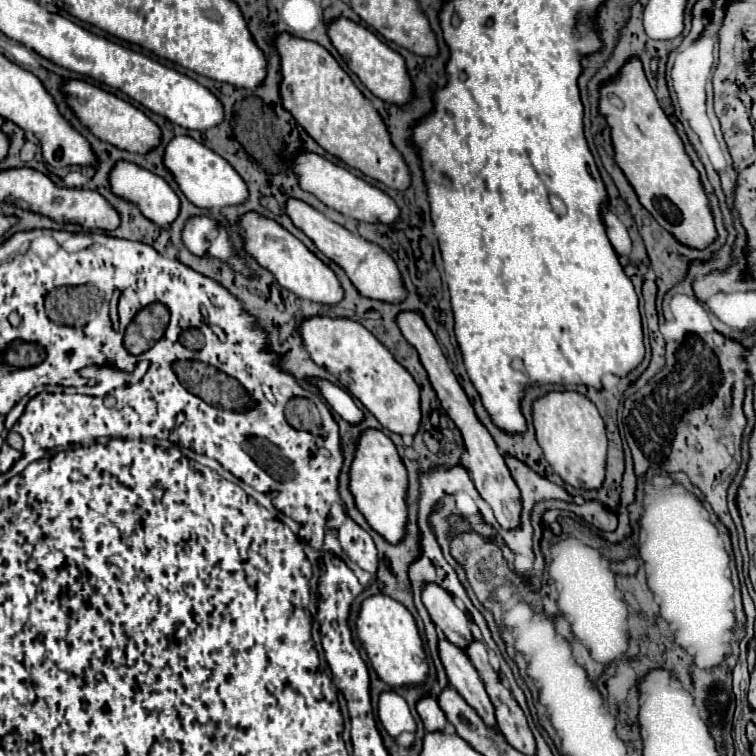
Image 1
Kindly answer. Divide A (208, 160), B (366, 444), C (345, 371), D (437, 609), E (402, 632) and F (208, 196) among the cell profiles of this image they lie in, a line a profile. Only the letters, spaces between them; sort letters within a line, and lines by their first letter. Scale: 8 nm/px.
A F
B
C
D
E

